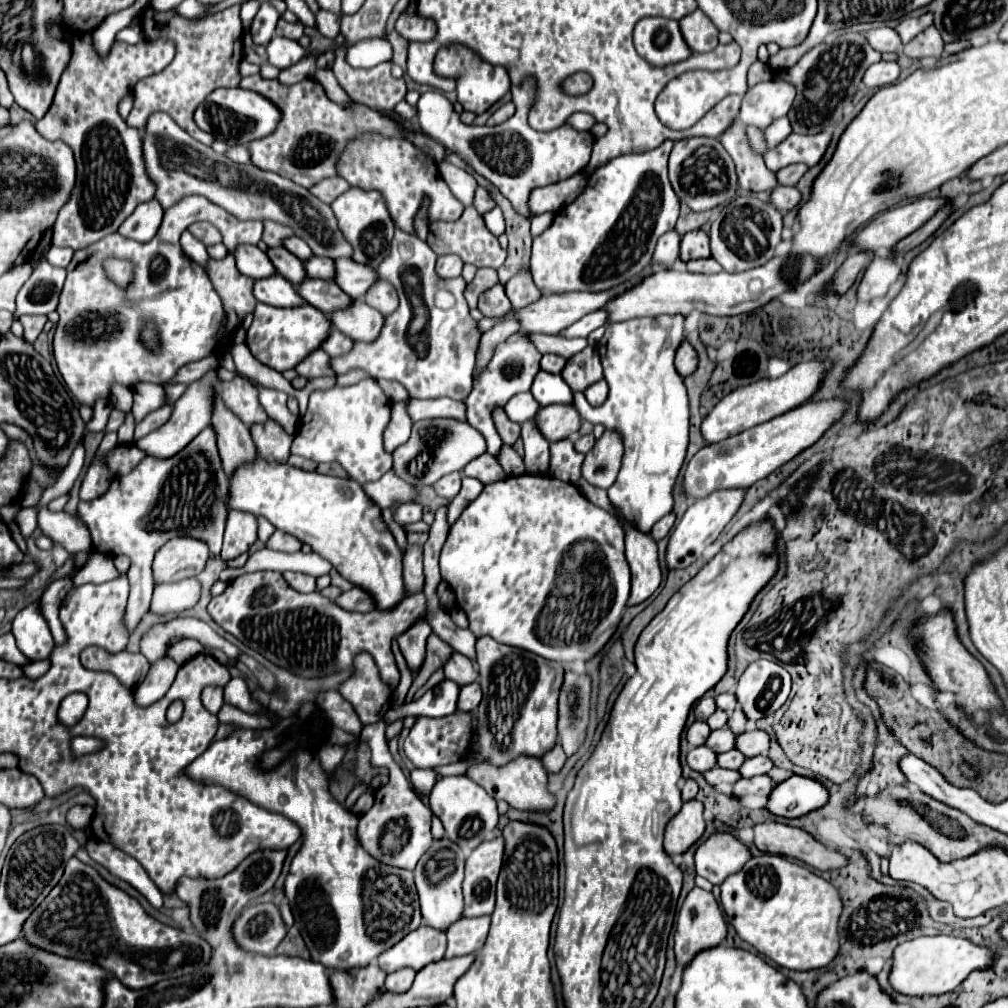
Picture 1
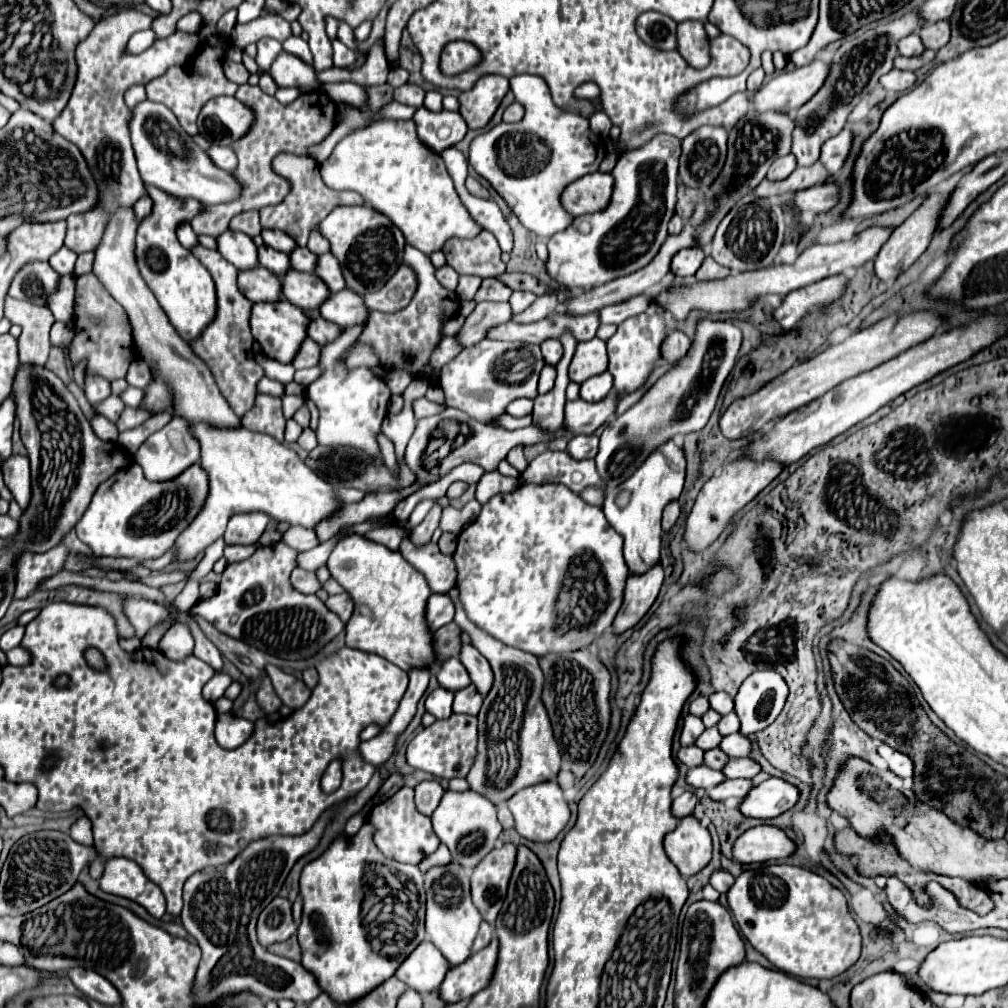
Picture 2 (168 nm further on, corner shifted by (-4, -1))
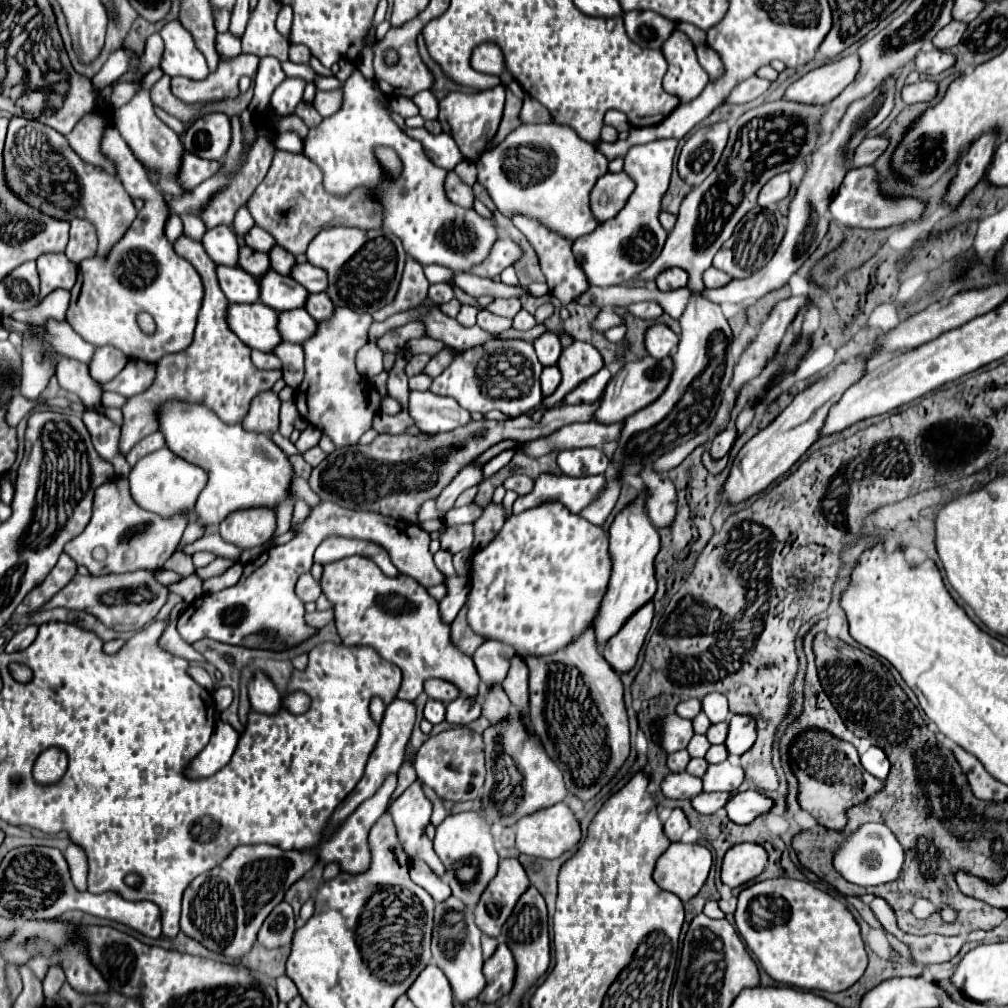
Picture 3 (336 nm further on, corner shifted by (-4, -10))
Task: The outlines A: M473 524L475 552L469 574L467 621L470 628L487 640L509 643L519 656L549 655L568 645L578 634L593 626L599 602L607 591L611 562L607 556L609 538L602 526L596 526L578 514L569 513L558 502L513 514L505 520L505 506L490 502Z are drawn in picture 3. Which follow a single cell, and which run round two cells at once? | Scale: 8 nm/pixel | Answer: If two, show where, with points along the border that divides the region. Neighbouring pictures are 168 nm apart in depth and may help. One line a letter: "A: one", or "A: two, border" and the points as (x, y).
A: two, border (505, 520), (497, 535), (484, 547), (475, 550)

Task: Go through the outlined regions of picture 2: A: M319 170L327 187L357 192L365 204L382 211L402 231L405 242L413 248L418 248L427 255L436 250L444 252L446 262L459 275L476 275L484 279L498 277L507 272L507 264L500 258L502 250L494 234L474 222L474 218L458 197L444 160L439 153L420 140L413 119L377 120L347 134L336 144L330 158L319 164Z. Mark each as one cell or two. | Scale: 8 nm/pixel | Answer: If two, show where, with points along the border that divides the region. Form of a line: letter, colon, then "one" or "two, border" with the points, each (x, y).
A: two, border (482, 228), (472, 237), (450, 237), (442, 245), (441, 250)

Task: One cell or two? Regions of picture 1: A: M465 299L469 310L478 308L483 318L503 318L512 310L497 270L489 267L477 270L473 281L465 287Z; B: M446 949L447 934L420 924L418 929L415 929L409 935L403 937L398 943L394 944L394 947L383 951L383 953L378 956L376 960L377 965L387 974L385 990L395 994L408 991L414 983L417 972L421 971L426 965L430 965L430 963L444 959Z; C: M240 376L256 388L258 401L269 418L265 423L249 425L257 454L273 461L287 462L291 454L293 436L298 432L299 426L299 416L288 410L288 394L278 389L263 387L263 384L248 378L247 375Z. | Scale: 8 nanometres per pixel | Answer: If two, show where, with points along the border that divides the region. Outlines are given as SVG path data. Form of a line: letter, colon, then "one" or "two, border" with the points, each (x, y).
A: two, border (498, 283), (488, 288), (478, 298), (477, 307)
B: two, border (416, 972), (412, 968), (405, 967), (387, 974)
C: two, border (269, 419), (272, 418), (288, 433), (293, 435)

